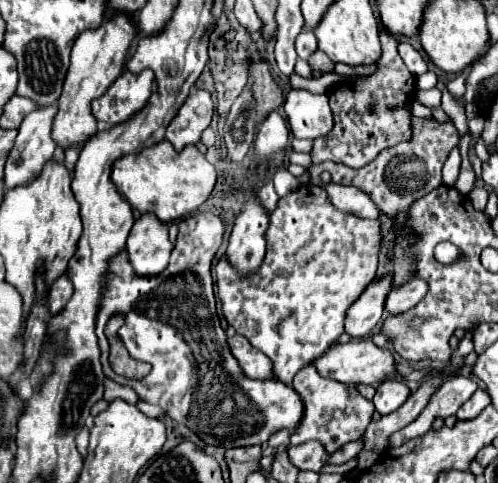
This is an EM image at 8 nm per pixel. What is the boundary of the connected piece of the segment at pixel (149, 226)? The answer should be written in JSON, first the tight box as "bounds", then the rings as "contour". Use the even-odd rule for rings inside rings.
{"bounds":[126,214,172,274],"contour":[[[142,214],[132,226],[126,248],[136,274],[160,274],[172,252],[168,226],[154,214]]]}

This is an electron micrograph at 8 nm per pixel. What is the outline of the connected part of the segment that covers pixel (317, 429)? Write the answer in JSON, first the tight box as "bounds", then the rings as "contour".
{"bounds":[292,364,374,454],"contour":[[[308,364],[304,370],[300,370],[300,374],[296,374],[292,388],[304,402],[304,414],[300,426],[294,428],[292,446],[298,446],[306,440],[320,440],[328,454],[332,454],[340,446],[358,440],[372,420],[374,404],[370,400],[360,396],[360,392],[352,384],[338,384],[336,380],[322,378],[314,364]]]}

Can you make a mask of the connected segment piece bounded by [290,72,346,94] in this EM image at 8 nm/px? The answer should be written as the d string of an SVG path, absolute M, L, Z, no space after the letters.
M296 72L290 76L290 86L292 88L300 88L300 90L308 90L308 92L314 92L314 94L324 94L332 84L336 82L342 82L346 78L338 76L338 74L324 74L322 78L302 78L298 76Z

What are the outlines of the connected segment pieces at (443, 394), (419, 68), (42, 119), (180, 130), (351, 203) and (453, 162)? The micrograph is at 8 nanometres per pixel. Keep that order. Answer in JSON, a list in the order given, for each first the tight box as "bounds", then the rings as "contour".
[{"bounds":[390,376,478,446],"contour":[[[458,376],[458,378],[446,380],[436,390],[436,394],[432,394],[432,398],[428,400],[428,406],[420,412],[420,416],[408,426],[404,426],[402,430],[398,430],[396,434],[392,434],[390,446],[402,446],[404,442],[426,434],[436,418],[446,418],[446,416],[456,414],[458,408],[474,394],[476,388],[478,386],[472,378]]]},{"bounds":[398,42,428,76],"contour":[[[400,42],[398,52],[400,52],[404,64],[408,66],[408,70],[410,70],[414,76],[420,76],[420,74],[424,74],[424,72],[428,70],[428,64],[426,64],[426,60],[422,58],[422,54],[420,54],[416,48],[412,48],[408,42]]]},{"bounds":[4,104,56,190],"contour":[[[56,104],[52,106],[40,106],[34,112],[30,112],[20,130],[18,130],[18,138],[14,142],[14,148],[8,154],[8,162],[6,162],[6,172],[4,172],[4,182],[6,182],[6,190],[16,188],[20,184],[28,184],[32,178],[36,178],[36,174],[42,170],[44,162],[48,162],[56,150],[56,142],[52,138],[52,122],[56,116]]]},{"bounds":[166,90,214,150],"contour":[[[194,90],[184,106],[178,110],[174,120],[166,130],[166,140],[174,146],[174,150],[182,150],[186,144],[196,144],[202,132],[210,126],[214,114],[212,94],[208,90]]]},{"bounds":[322,184,378,218],"contour":[[[322,184],[322,188],[326,190],[332,206],[336,206],[340,212],[348,212],[360,218],[378,218],[376,204],[362,190],[340,184]]]},{"bounds":[442,146,461,187],"contour":[[[458,146],[452,149],[442,169],[443,184],[454,187],[460,173],[461,155]]]}]

